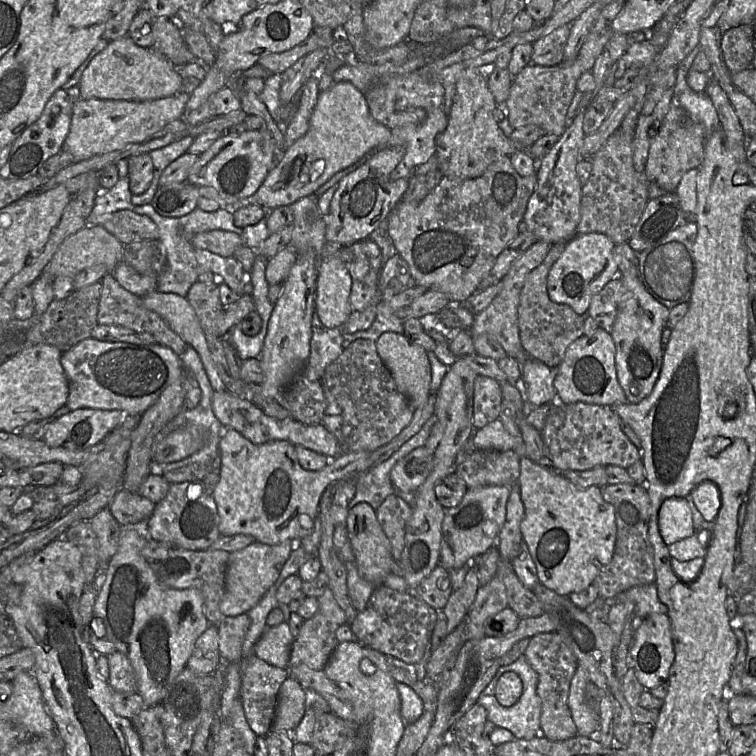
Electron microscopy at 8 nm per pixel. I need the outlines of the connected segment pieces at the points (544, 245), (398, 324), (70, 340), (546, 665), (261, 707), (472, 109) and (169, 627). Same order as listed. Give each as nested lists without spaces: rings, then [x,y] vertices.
[[[538,241],[512,264],[509,272],[502,279],[502,289],[486,309],[474,316],[473,325],[468,330],[471,335],[487,334],[495,338],[507,355],[517,360],[520,365],[523,365],[530,358],[521,344],[519,334],[518,306],[520,293],[527,275],[544,261],[551,246],[550,243]]]
[[[388,284],[388,287],[381,292],[381,298],[377,305],[377,315],[369,329],[352,334],[342,330],[343,349],[348,348],[357,339],[368,339],[376,342],[385,332],[404,334],[404,320],[398,318],[389,306],[389,301],[394,295],[396,293],[390,289]]]
[[[96,282],[75,290],[62,300],[54,299],[41,315],[34,313],[28,319],[12,319],[2,336],[2,353],[9,358],[37,344],[53,345],[64,352],[80,341],[90,338],[92,330],[98,324],[97,315],[102,288],[102,282]]]
[[[544,632],[530,638],[524,653],[538,674],[537,694],[541,699],[541,735],[551,741],[563,741],[578,735],[569,707],[570,684],[578,665],[577,657],[557,632]]]
[[[255,654],[245,658],[241,672],[241,701],[245,717],[257,736],[266,737],[274,719],[279,689],[289,677],[289,671],[273,666]]]
[[[467,68],[457,79],[453,104],[446,129],[436,136],[436,155],[443,176],[458,179],[480,177],[487,167],[502,155],[512,155],[521,149],[499,127],[494,112],[497,103],[481,68]]]
[[[133,524],[121,526],[120,536],[118,540],[118,550],[110,559],[104,571],[104,582],[100,587],[96,601],[94,604],[94,616],[104,621],[107,635],[106,637],[115,645],[116,650],[125,654],[131,662],[137,679],[136,693],[144,707],[152,707],[161,704],[167,696],[173,682],[177,676],[187,667],[187,662],[192,655],[197,639],[206,631],[210,625],[203,612],[203,596],[202,593],[196,588],[189,589],[175,589],[168,587],[160,582],[149,564],[146,562],[141,554],[143,547],[146,545],[148,538],[144,533],[145,524]]]

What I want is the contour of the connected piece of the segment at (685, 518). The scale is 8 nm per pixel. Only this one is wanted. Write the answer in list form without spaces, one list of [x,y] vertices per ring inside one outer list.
[[[686,498],[666,499],[659,510],[659,530],[668,546],[696,535],[693,514]]]

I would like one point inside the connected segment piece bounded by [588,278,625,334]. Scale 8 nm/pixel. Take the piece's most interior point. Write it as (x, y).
(603, 309)

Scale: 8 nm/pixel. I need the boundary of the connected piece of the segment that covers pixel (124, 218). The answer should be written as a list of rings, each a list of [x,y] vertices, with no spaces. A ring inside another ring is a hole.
[[[130,209],[115,212],[102,226],[123,245],[159,238],[156,224],[149,217]]]

